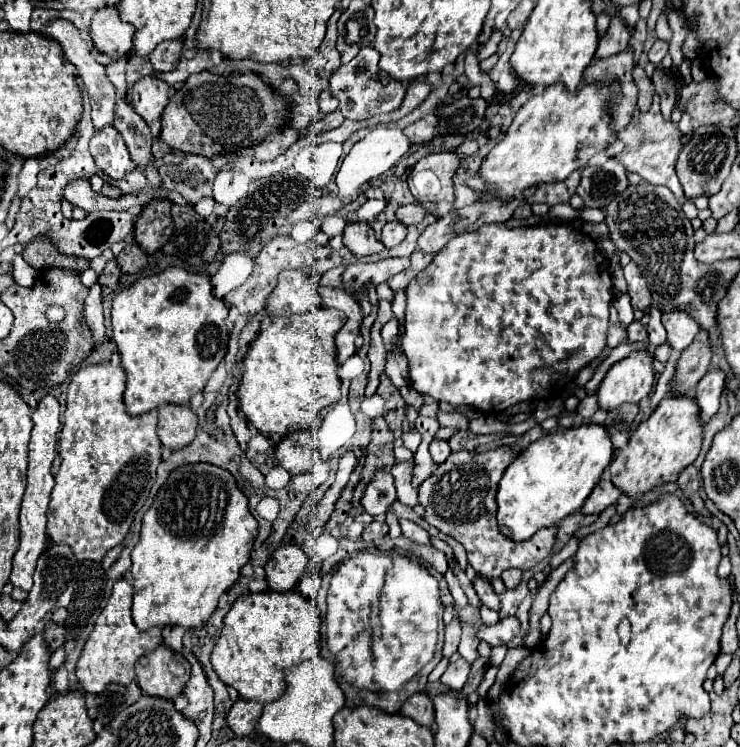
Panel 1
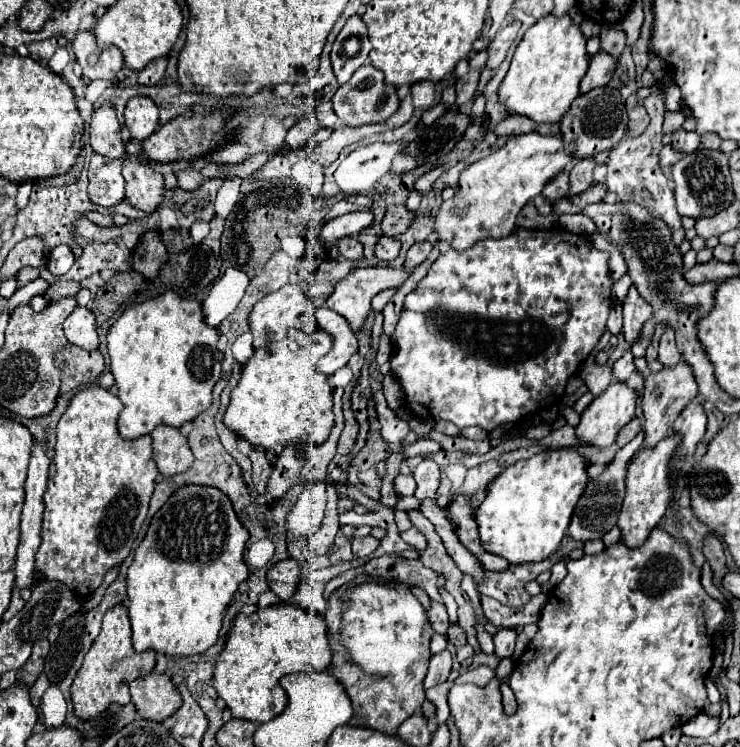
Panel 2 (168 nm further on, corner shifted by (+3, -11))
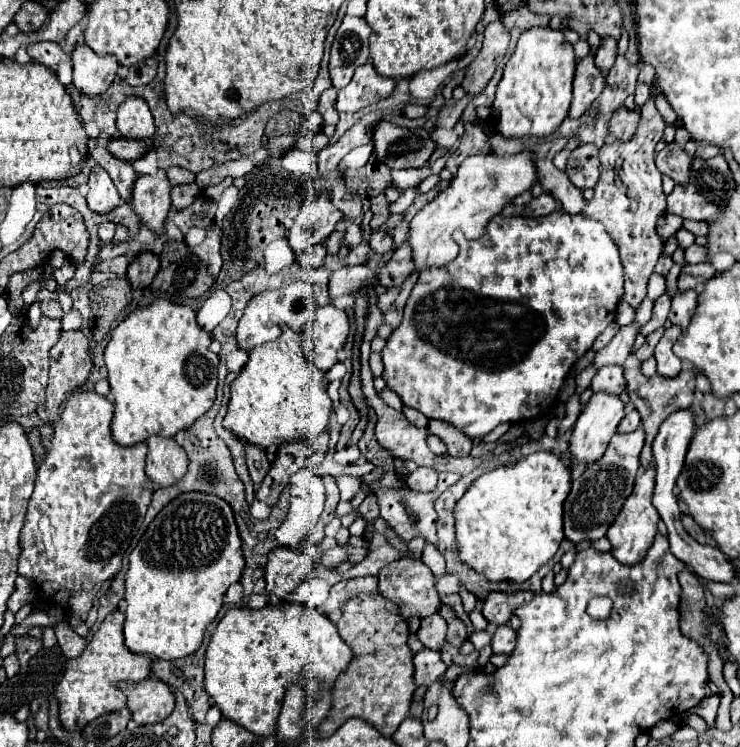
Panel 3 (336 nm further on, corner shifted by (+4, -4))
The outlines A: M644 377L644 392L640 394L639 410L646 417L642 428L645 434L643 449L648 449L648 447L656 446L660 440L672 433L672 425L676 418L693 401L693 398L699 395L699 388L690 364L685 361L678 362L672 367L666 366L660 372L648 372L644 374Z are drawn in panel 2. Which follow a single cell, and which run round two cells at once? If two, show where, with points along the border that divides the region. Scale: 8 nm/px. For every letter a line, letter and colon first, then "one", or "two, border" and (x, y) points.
A: one

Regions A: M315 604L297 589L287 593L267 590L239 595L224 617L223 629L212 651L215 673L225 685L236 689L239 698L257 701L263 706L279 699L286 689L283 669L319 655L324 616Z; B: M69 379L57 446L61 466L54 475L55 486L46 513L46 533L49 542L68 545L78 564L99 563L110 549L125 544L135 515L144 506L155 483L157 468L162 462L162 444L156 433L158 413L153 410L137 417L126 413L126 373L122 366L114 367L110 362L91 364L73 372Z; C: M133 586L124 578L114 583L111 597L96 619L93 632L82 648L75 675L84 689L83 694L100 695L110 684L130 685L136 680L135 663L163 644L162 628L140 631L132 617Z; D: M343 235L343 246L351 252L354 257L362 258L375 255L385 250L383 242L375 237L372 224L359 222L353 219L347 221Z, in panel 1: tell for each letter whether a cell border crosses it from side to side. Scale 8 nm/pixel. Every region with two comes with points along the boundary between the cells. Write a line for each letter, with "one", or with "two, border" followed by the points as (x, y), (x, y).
A: one
B: one
C: one
D: one

